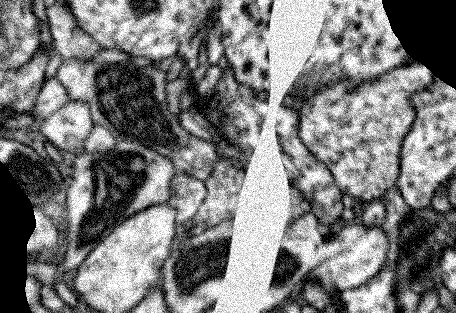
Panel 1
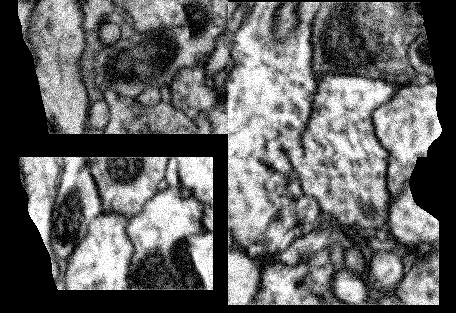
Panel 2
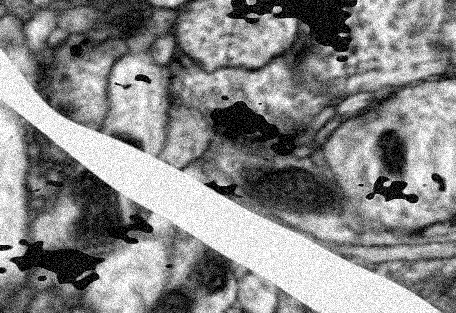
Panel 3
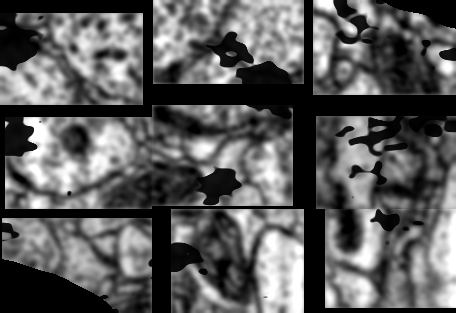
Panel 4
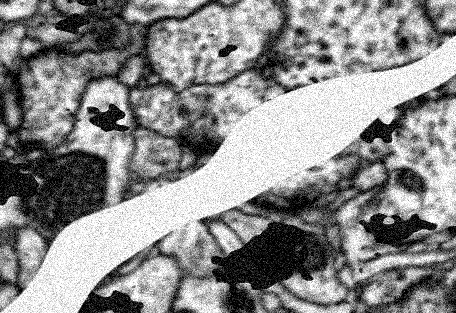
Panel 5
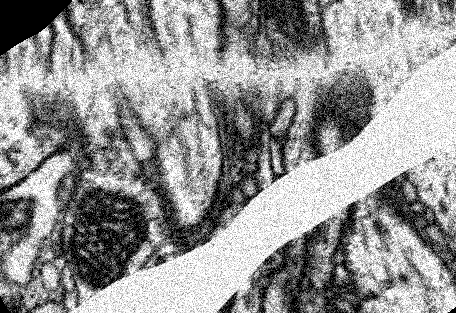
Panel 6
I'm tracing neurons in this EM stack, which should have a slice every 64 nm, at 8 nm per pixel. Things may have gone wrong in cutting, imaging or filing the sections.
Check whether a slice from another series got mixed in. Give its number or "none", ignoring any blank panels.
6

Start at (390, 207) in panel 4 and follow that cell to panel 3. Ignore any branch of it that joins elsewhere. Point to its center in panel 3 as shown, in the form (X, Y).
(56, 154)

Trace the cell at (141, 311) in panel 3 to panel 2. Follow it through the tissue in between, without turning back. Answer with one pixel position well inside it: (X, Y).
(95, 279)

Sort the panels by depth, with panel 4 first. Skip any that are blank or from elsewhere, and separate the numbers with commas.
4, 1, 3, 5, 2

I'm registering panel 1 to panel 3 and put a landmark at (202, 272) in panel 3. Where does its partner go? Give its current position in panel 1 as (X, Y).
(120, 185)

